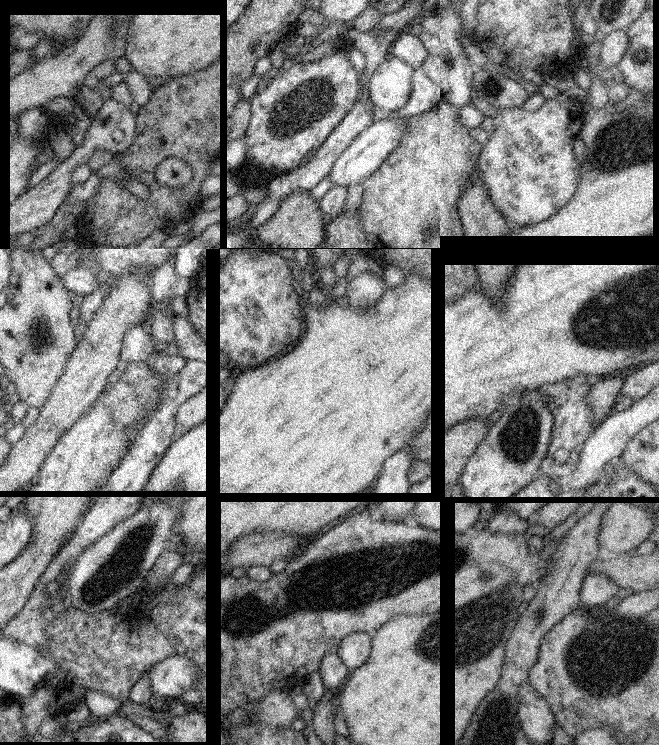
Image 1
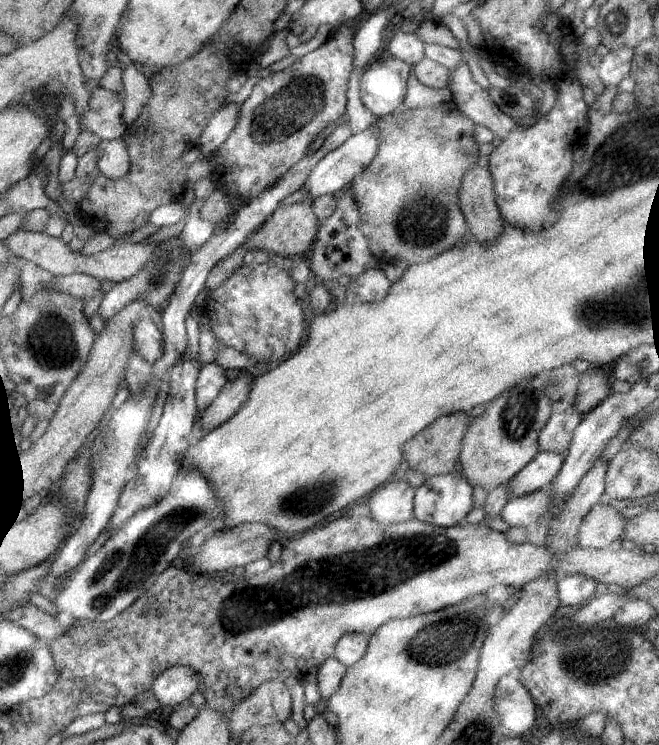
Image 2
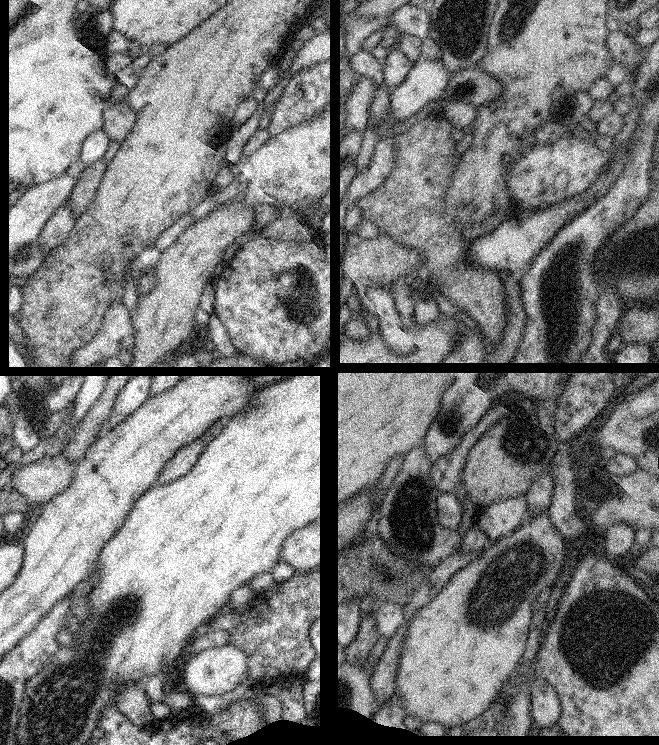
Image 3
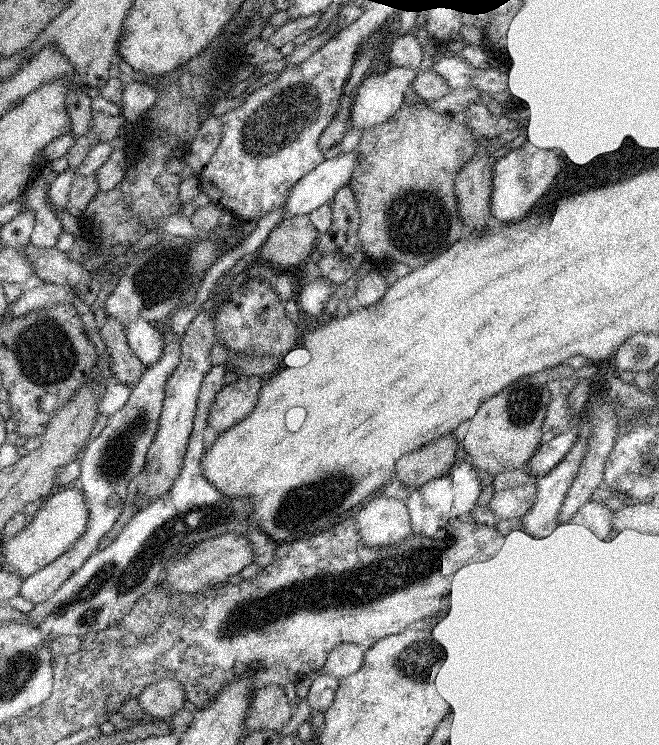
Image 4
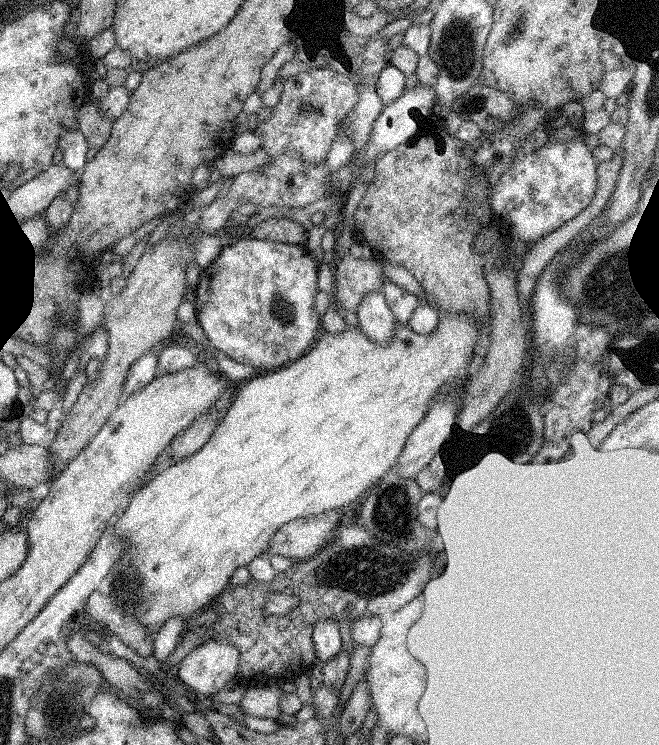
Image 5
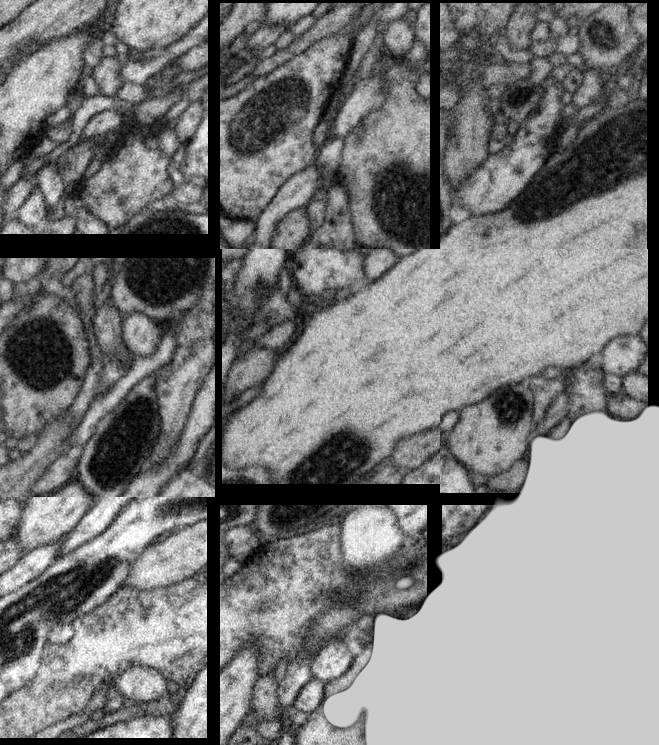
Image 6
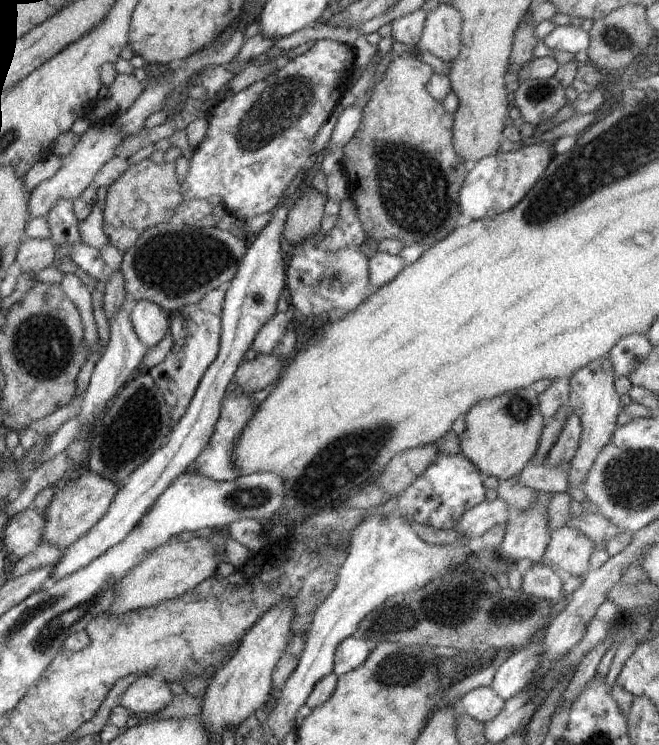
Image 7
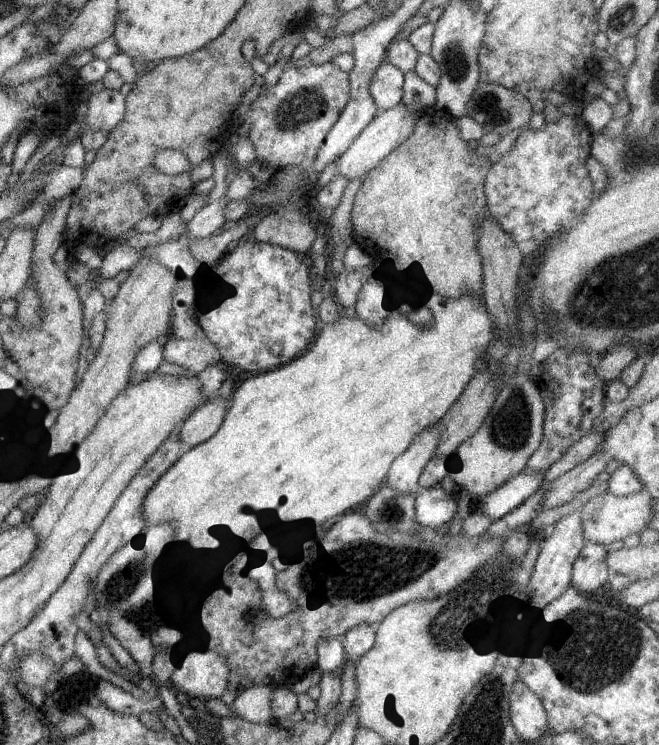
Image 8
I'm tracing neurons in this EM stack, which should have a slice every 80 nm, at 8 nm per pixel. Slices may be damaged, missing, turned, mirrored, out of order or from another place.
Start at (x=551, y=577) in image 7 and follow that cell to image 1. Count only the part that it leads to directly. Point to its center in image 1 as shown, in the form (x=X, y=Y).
(x=597, y=589)

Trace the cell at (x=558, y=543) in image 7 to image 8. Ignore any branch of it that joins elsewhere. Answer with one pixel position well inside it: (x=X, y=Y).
(x=607, y=518)

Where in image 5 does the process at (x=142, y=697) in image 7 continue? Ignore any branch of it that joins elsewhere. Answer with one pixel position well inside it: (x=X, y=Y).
(x=210, y=666)

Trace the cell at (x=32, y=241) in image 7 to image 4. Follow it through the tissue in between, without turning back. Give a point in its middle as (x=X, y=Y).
(x=9, y=265)

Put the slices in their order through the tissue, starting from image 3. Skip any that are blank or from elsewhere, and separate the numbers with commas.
3, 5, 8, 1, 2, 4, 6, 7

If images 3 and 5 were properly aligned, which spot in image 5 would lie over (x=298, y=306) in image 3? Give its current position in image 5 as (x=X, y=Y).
(x=281, y=306)

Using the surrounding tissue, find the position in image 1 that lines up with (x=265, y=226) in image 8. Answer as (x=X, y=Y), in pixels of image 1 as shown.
(x=272, y=225)

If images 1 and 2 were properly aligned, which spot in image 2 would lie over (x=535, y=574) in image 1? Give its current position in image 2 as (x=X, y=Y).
(x=520, y=568)

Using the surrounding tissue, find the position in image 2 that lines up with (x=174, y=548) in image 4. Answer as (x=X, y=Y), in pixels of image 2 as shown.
(x=176, y=539)

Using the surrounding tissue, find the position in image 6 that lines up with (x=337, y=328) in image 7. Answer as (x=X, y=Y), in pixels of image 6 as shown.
(x=339, y=315)

